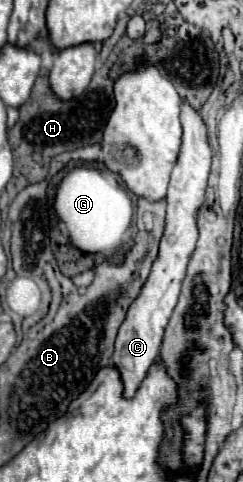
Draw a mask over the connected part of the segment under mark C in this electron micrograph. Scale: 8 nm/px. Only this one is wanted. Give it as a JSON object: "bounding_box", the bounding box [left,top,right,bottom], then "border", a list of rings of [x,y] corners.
{"bounding_box":[112,101,210,399],"border":[[[182,101],[182,113],[180,113],[180,123],[182,123],[182,147],[178,161],[172,169],[172,179],[168,185],[168,213],[166,213],[166,231],[160,241],[160,255],[152,265],[150,277],[146,279],[142,293],[138,299],[132,303],[128,309],[126,321],[122,323],[118,337],[116,337],[116,349],[114,349],[114,359],[112,365],[120,371],[120,379],[124,385],[124,399],[132,399],[144,381],[148,369],[152,363],[158,359],[162,335],[166,329],[166,323],[172,315],[172,309],[178,303],[180,295],[180,285],[186,275],[186,265],[190,259],[190,253],[196,247],[196,215],[198,209],[204,203],[204,191],[206,191],[206,181],[208,181],[208,171],[210,171],[210,145],[208,145],[208,133],[206,133],[206,123],[202,115],[188,103]]]}

